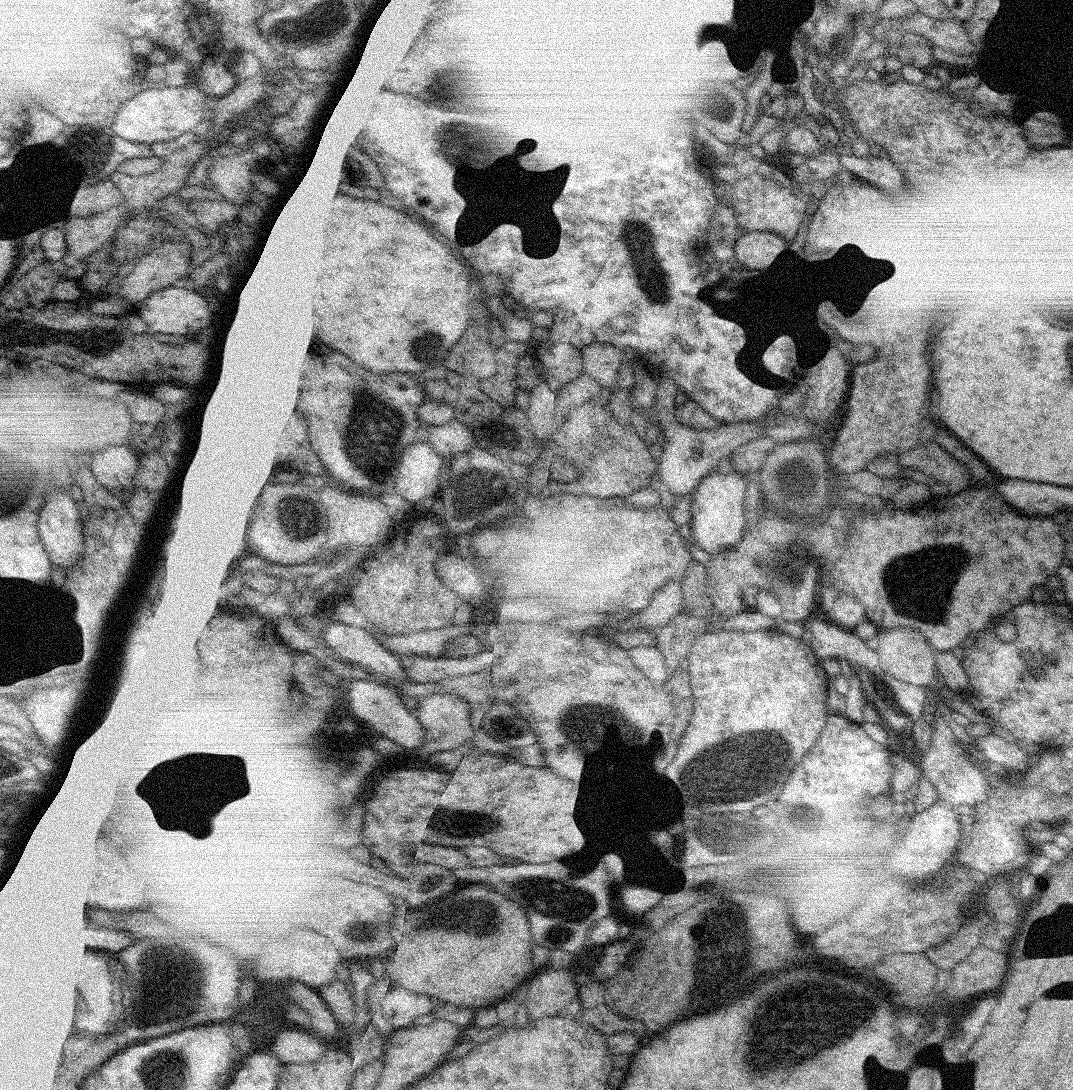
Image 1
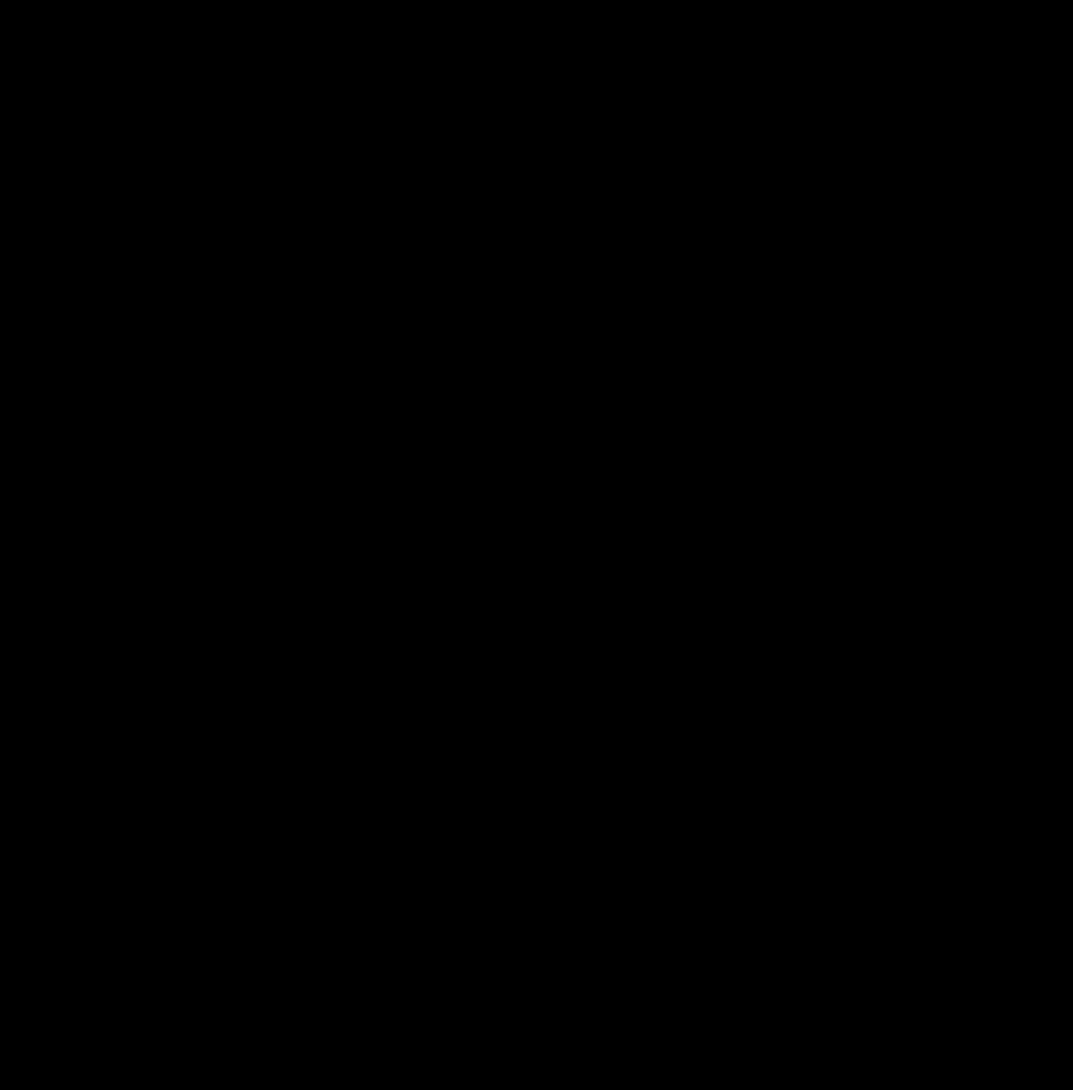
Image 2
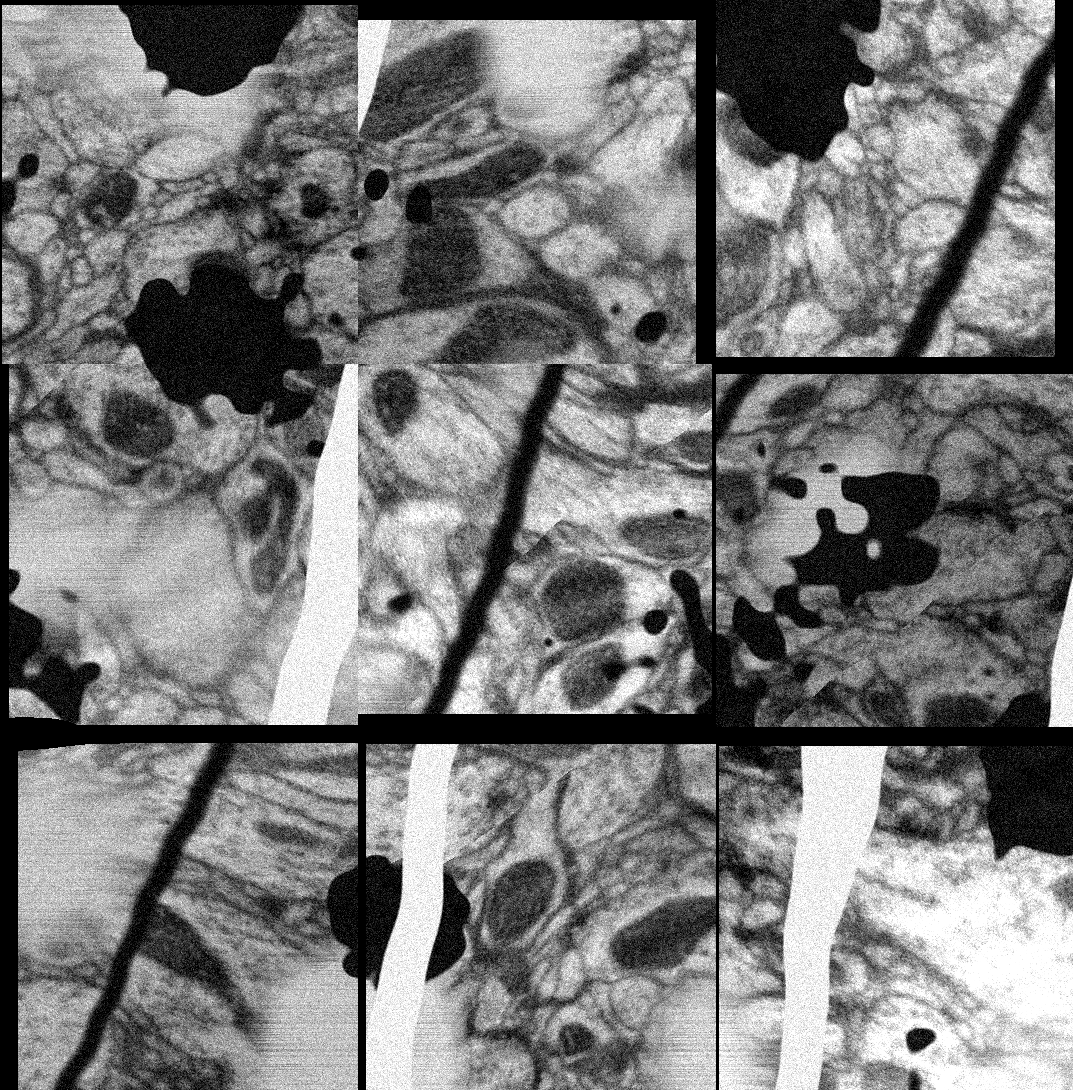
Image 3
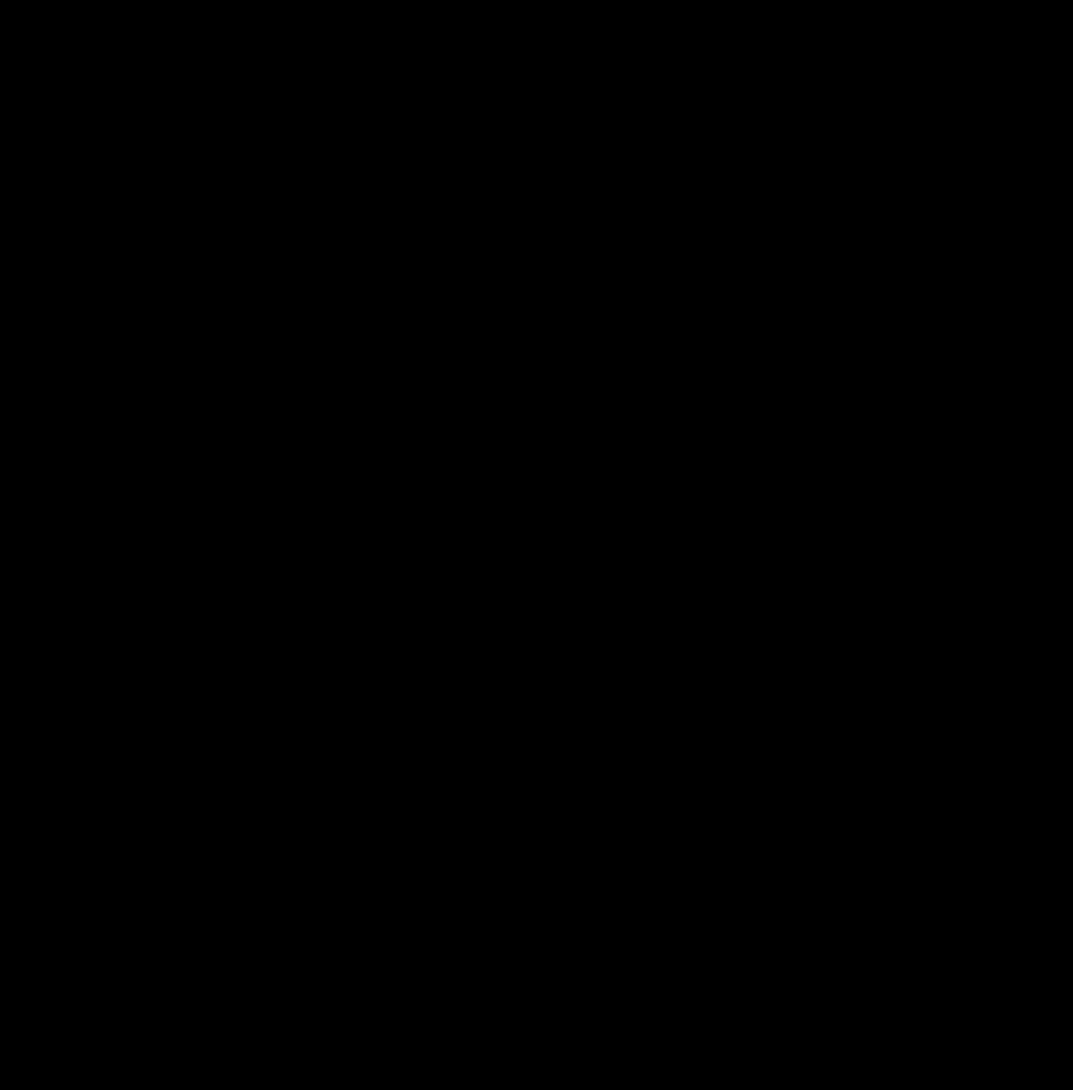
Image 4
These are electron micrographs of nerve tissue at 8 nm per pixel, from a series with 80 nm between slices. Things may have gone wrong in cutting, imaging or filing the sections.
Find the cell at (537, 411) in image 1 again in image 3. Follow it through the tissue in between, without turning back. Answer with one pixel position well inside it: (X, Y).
(917, 448)

